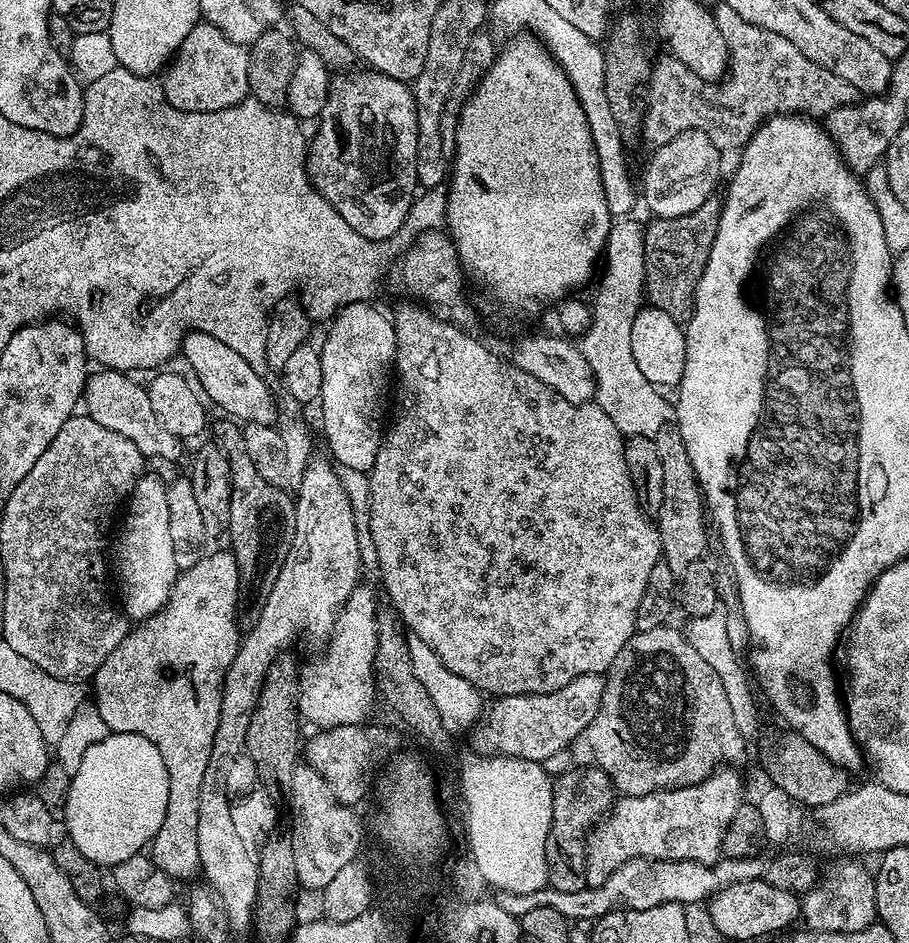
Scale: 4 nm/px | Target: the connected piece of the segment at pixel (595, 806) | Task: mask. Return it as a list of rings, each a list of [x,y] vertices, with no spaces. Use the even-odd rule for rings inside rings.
[[[572,768],[552,781],[552,825],[545,850],[548,866],[547,887],[560,891],[578,891],[585,887],[584,858],[578,845],[590,829],[614,803],[612,780],[600,768]]]

